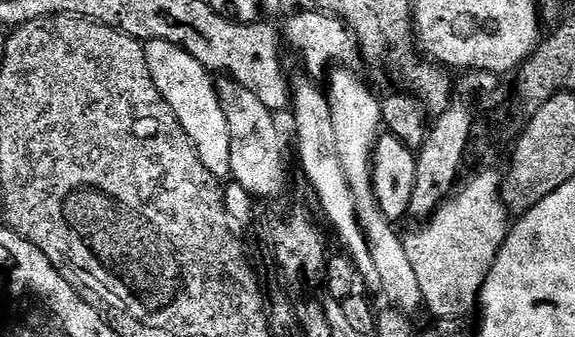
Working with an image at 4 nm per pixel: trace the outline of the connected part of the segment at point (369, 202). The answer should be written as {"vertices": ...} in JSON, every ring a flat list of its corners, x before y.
{"vertices":[[352,70,333,71,327,77,329,80,328,86,326,85,330,118,334,120,334,135,338,141,338,162,342,162,346,182,350,182,350,194,354,194,358,222,370,246,370,258,374,258,374,267,378,270,379,291,384,292,389,305,401,308,406,313,416,314,416,311,421,311,424,303,422,286,418,286,414,266,410,266,410,257,406,254,401,233,396,233,392,229,395,228,393,221,382,214,372,185,372,156,376,152,376,142,382,135,381,101,354,73,348,71]]}

